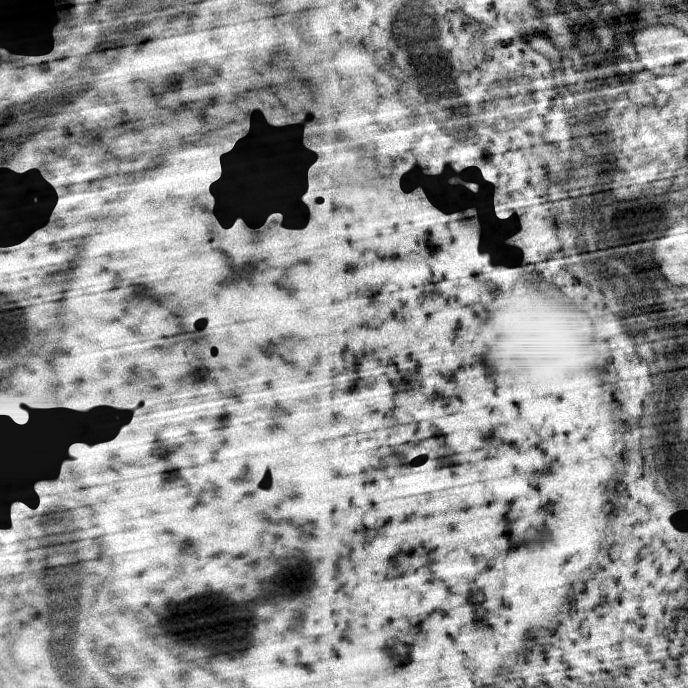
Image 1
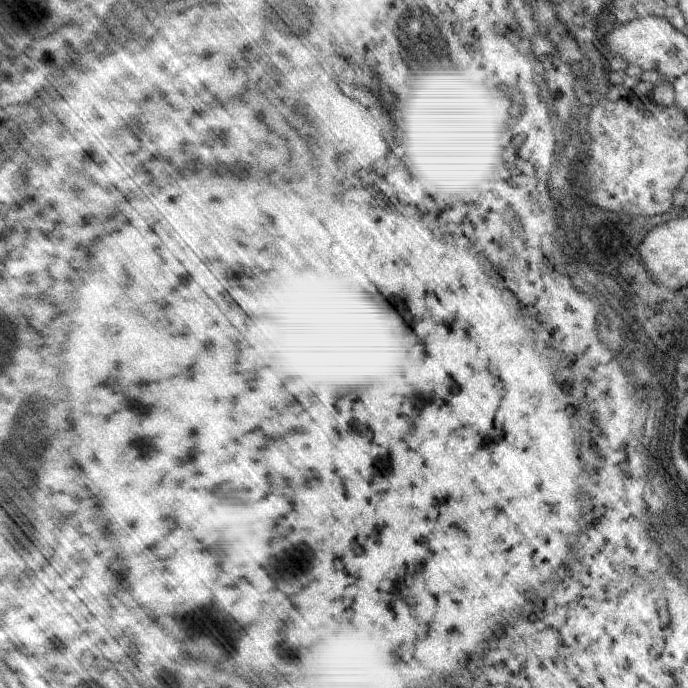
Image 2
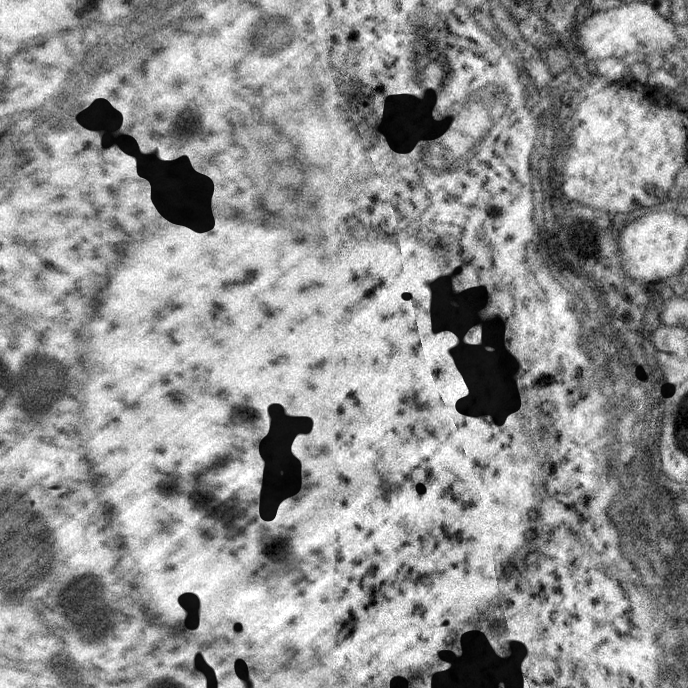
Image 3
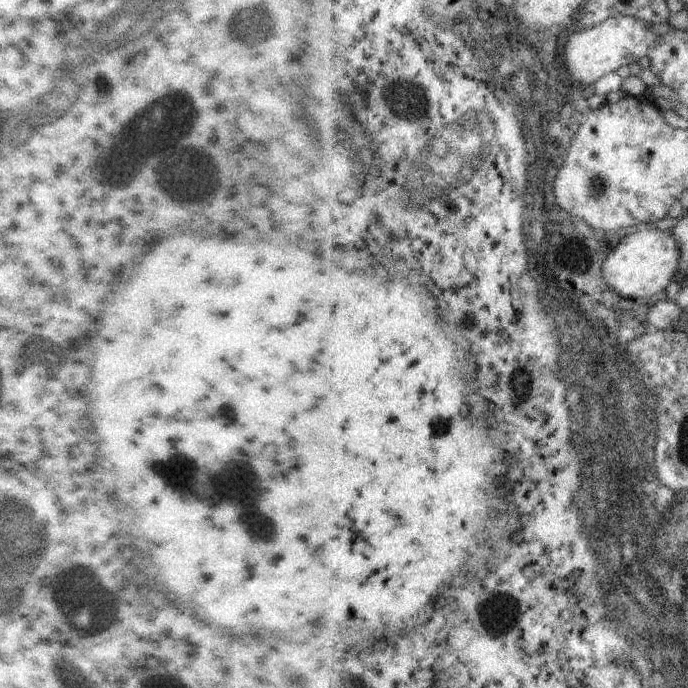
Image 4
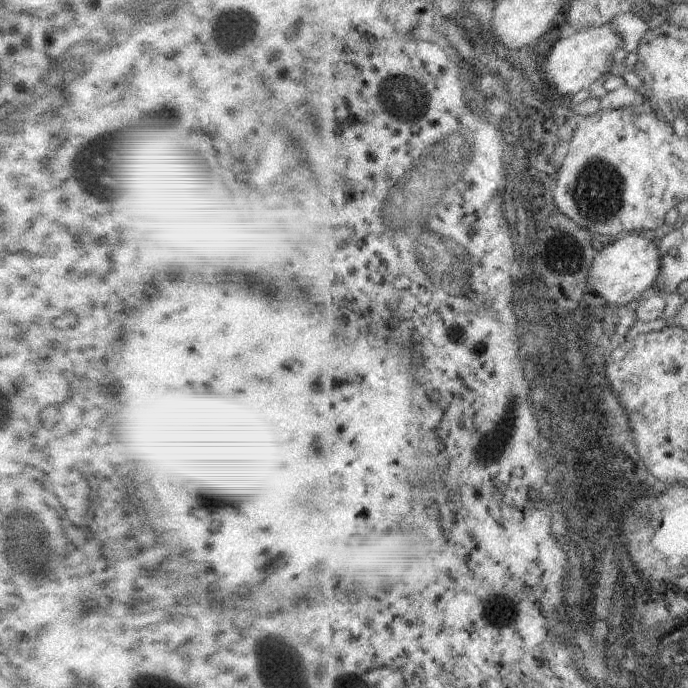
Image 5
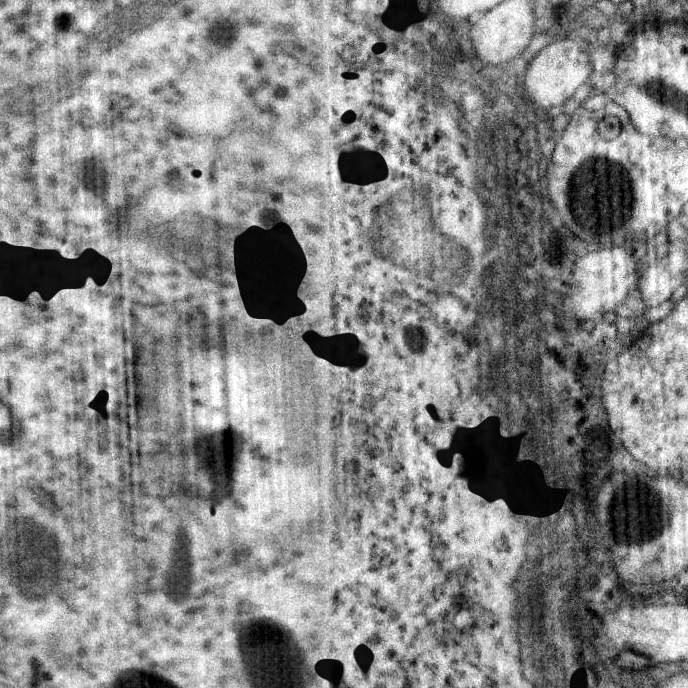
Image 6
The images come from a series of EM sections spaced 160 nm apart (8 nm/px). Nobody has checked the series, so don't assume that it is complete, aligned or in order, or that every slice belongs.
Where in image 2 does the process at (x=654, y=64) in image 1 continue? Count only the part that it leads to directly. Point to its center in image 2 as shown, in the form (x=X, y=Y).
(x=653, y=44)

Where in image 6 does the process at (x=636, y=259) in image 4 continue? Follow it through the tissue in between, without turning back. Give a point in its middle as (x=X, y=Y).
(x=600, y=282)

